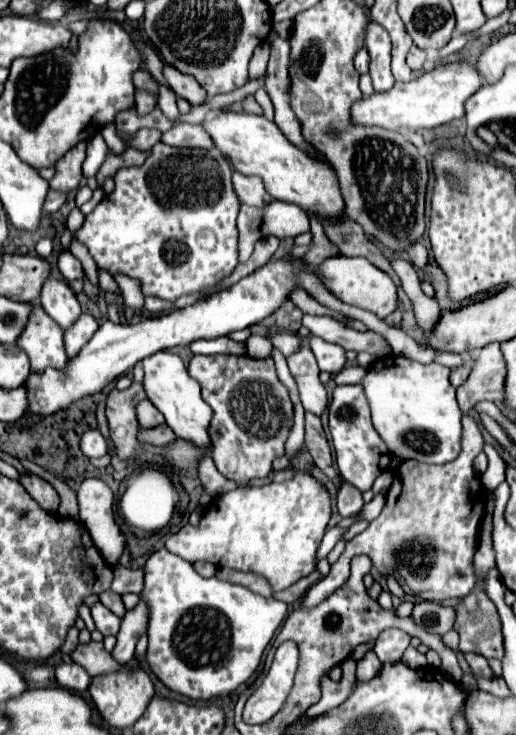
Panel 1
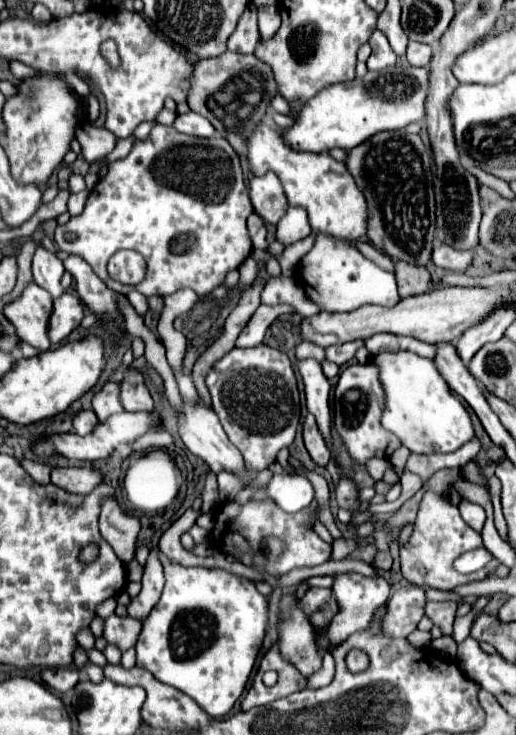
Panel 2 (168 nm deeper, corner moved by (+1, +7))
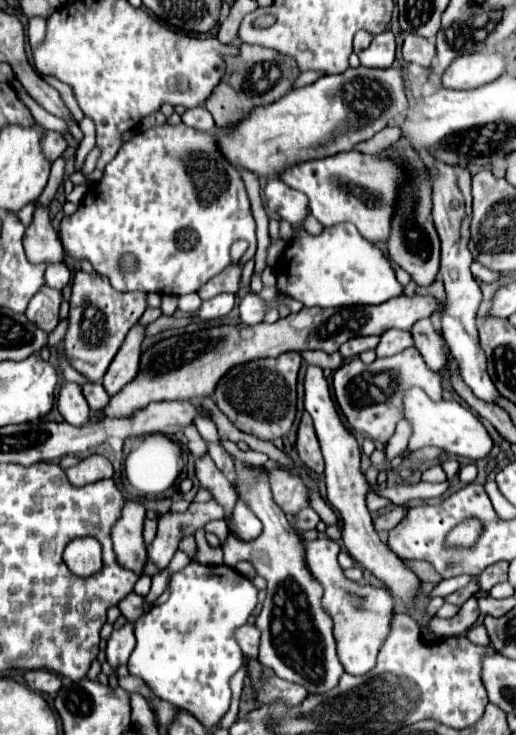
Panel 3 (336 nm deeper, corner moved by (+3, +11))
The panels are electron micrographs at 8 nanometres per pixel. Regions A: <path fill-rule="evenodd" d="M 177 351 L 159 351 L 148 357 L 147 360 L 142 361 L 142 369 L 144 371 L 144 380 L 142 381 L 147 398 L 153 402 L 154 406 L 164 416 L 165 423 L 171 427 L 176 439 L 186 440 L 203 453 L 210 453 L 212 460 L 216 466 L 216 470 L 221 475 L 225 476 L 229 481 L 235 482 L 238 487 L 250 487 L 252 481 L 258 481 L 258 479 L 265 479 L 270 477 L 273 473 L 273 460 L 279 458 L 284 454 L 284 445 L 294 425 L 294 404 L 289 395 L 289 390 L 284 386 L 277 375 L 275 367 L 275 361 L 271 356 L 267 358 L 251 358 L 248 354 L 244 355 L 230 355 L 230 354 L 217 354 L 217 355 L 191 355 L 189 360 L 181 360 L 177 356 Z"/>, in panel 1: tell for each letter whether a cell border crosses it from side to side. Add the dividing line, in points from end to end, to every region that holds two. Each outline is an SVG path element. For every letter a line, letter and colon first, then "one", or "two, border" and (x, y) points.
A: two, border (187, 362), (187, 372), (199, 385), (200, 396), (211, 408), (208, 428), (210, 452)

